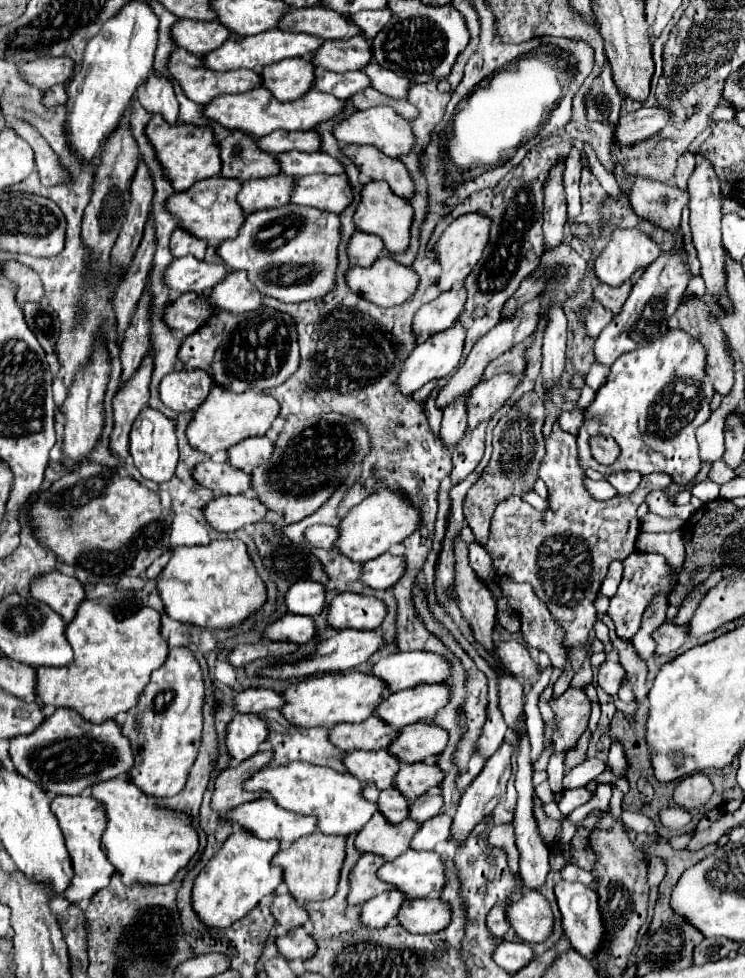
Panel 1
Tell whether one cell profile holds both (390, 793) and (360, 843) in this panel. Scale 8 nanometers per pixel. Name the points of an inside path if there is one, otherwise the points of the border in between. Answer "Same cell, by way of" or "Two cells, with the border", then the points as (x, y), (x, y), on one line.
Two cells, with the border (378, 812), (382, 813), (382, 815), (386, 818), (386, 821), (389, 821), (392, 825), (402, 823), (402, 821), (405, 821), (407, 818), (409, 818)

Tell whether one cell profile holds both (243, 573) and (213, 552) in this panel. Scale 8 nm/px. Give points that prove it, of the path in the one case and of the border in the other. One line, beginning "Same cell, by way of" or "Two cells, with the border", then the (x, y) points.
Same cell, by way of (229, 562)

